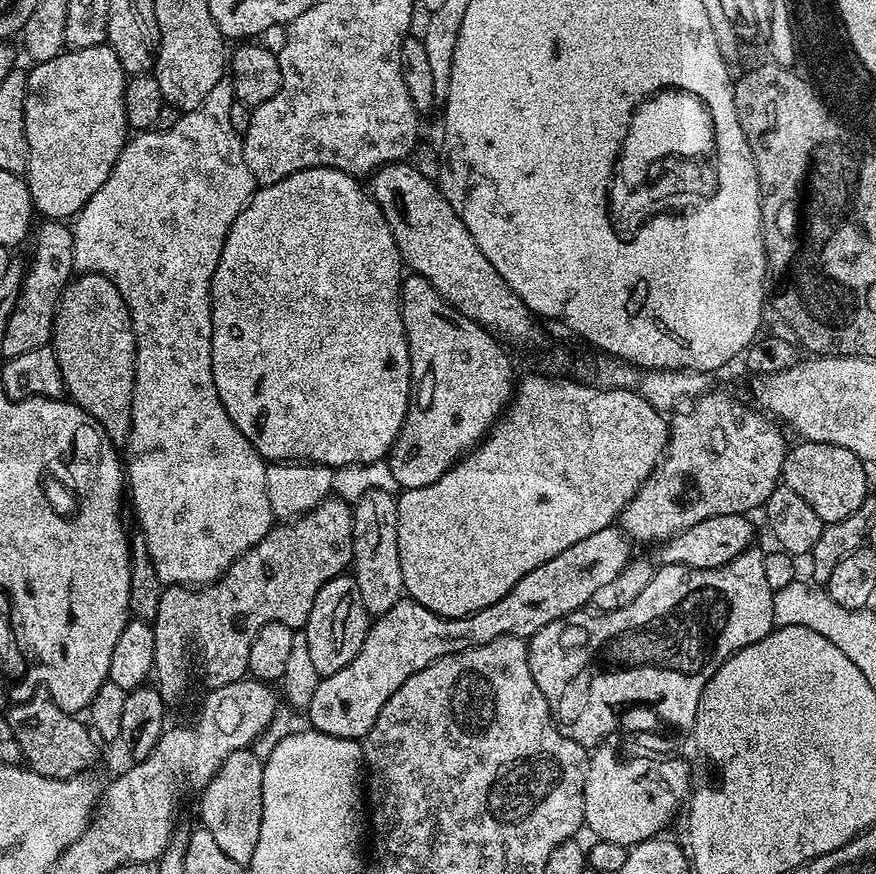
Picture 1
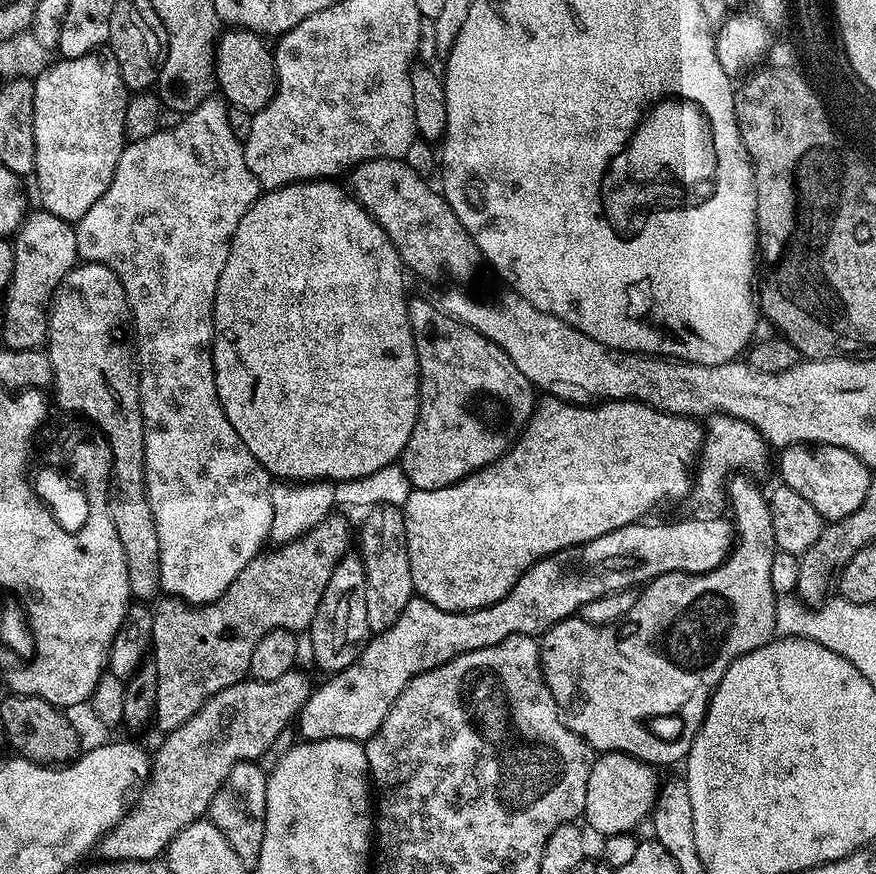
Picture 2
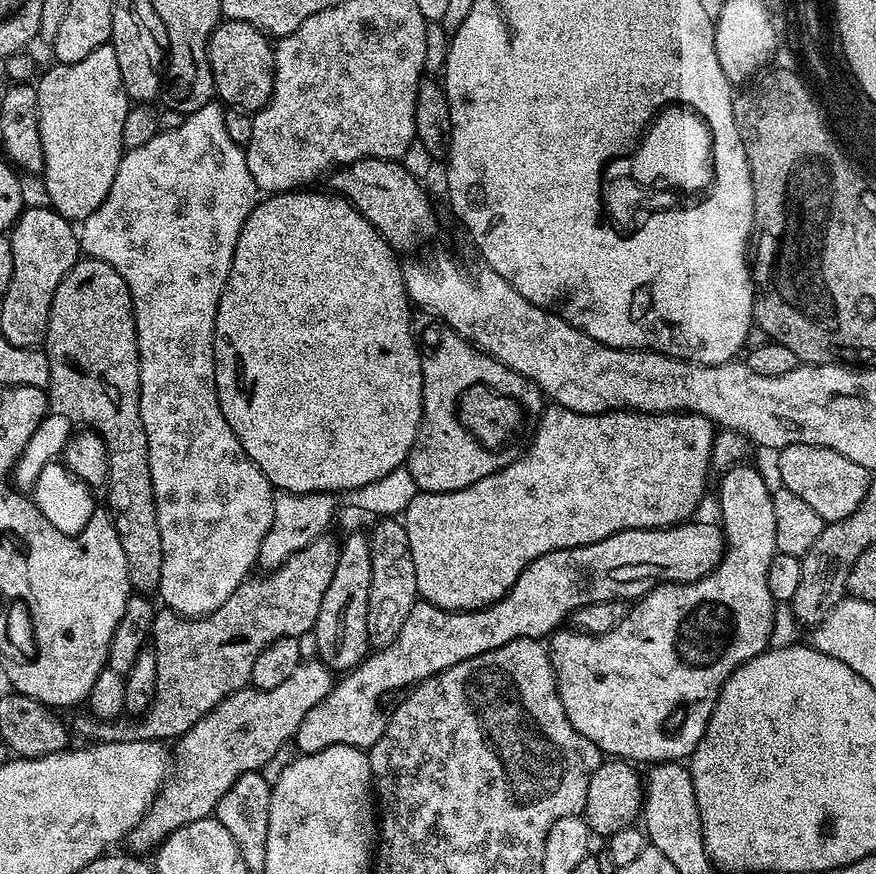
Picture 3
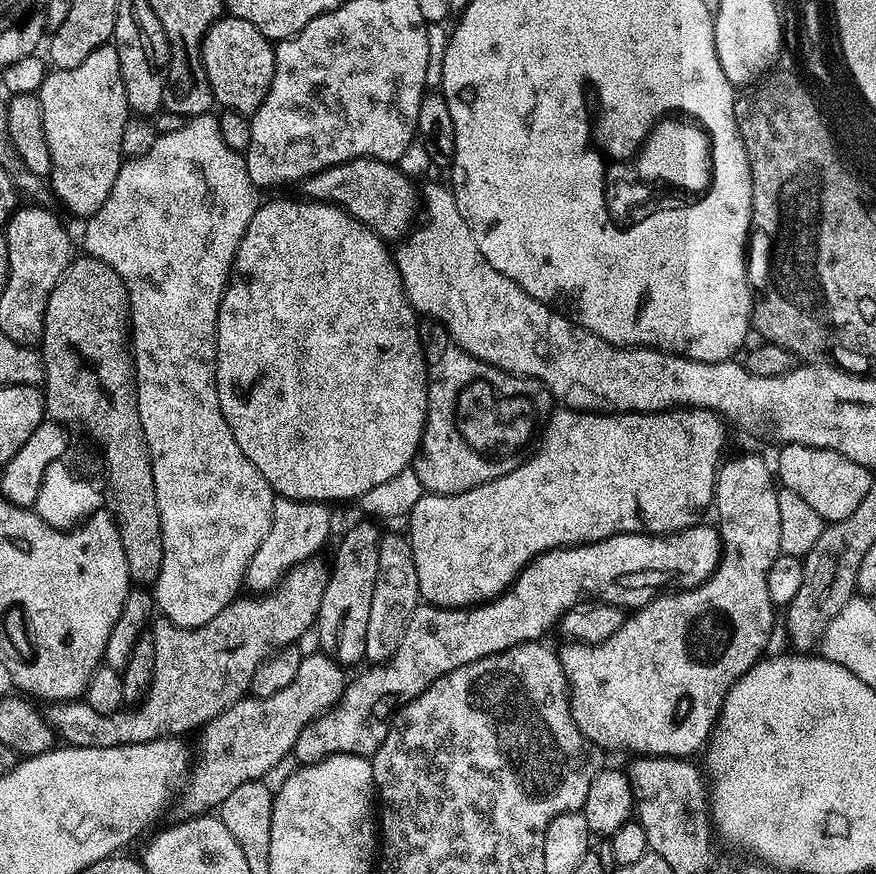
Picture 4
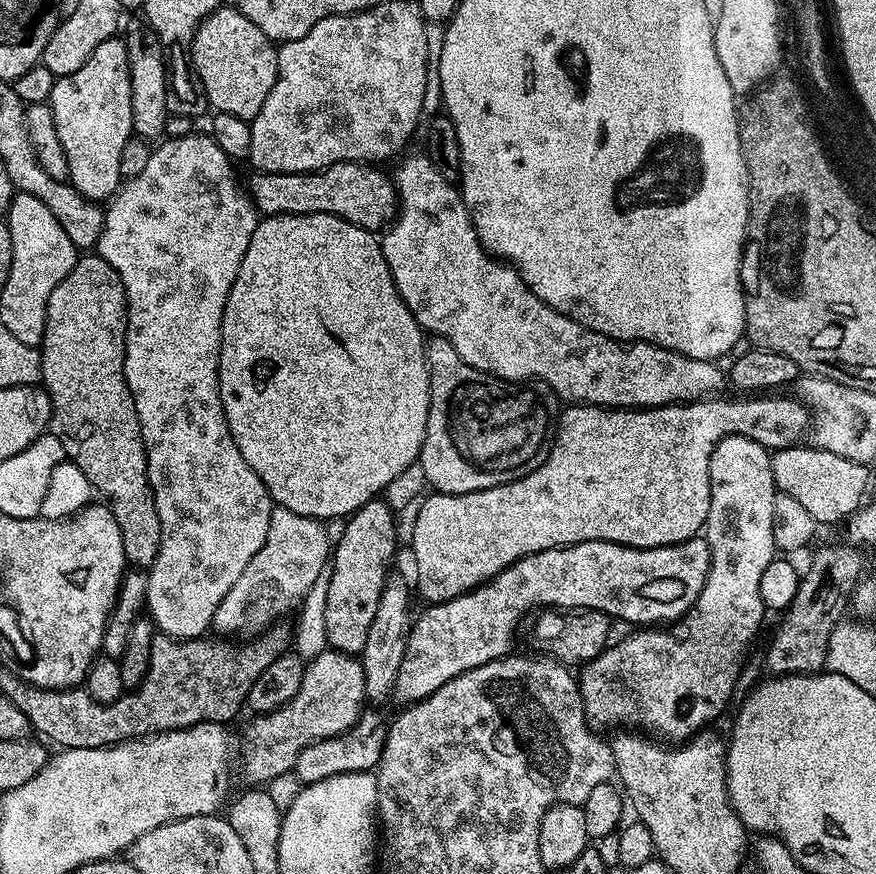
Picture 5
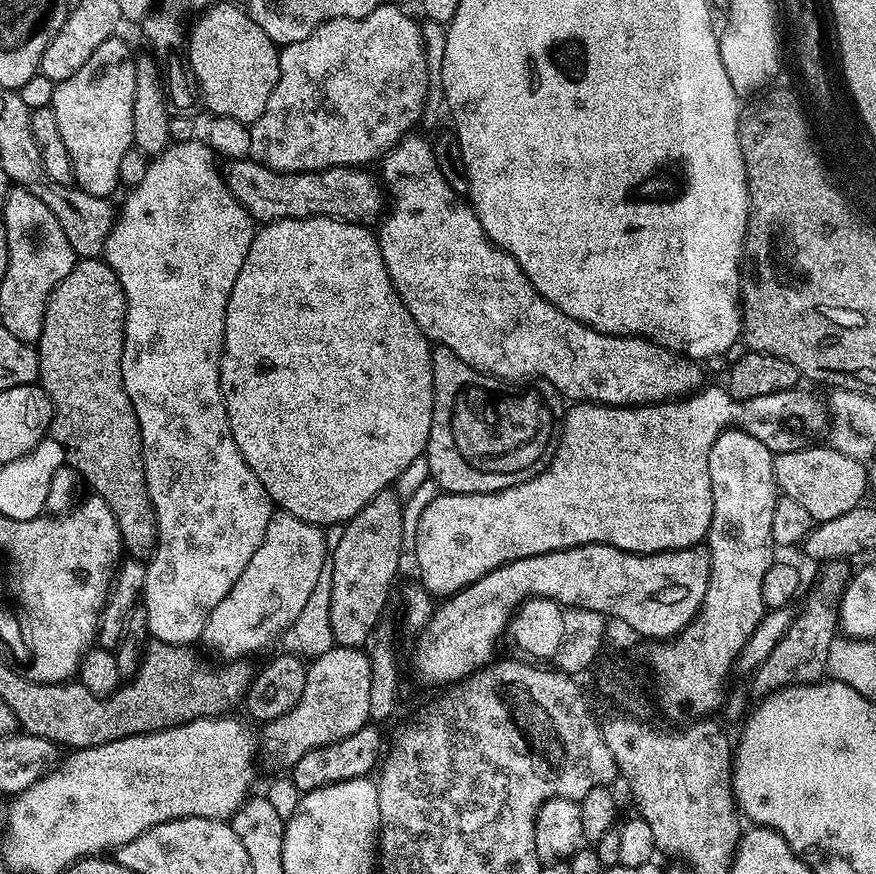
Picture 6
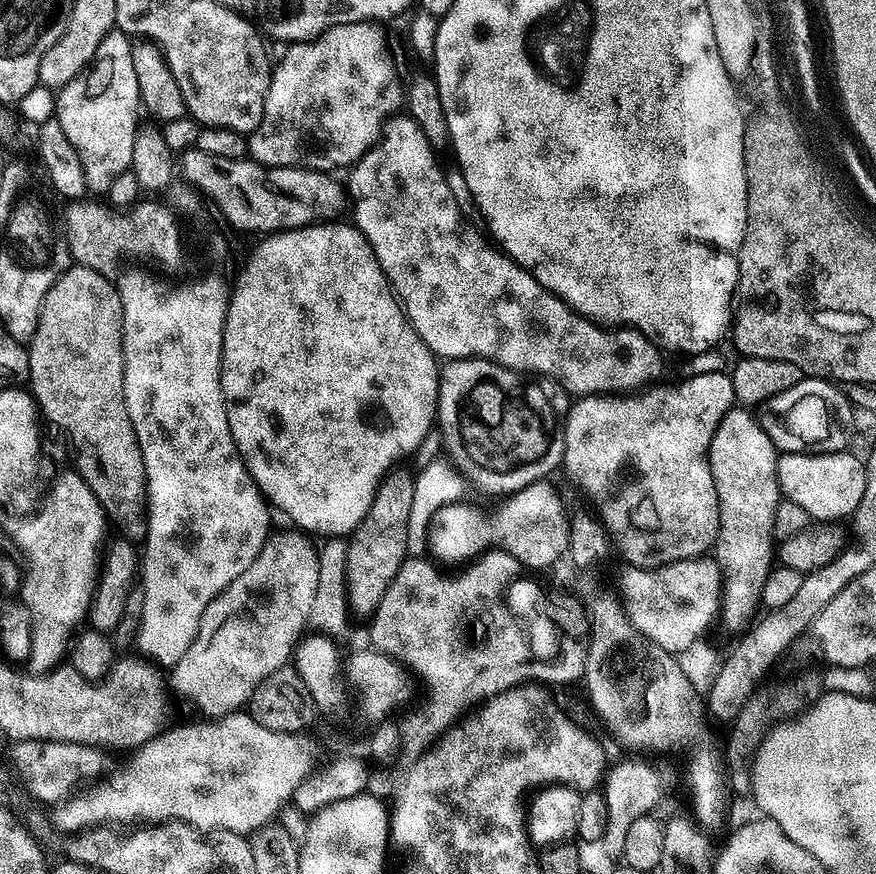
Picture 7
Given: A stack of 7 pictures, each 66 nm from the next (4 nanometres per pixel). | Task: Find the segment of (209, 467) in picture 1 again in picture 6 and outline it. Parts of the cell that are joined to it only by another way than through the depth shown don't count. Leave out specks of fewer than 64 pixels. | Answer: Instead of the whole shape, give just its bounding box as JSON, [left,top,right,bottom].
[102,140,274,646]

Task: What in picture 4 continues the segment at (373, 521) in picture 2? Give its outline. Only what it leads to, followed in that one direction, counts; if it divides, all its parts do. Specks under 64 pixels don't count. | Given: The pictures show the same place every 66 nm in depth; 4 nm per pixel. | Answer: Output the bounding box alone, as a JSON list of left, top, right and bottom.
[364,535,422,666]

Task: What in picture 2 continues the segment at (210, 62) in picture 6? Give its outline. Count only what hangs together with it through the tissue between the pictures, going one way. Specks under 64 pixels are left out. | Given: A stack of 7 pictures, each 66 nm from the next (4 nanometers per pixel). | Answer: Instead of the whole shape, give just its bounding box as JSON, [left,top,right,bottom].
[216,28,276,114]

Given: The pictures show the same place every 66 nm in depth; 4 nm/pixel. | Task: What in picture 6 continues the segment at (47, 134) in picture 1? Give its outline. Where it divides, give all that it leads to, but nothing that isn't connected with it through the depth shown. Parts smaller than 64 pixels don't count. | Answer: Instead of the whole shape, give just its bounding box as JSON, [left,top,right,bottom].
[50,35,136,197]

